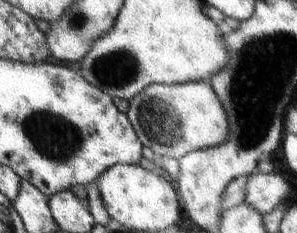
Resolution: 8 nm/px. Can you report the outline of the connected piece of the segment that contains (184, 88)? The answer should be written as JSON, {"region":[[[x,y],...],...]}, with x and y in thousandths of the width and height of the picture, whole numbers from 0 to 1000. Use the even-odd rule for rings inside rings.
{"region":[[[670,343],[616,352],[616,361],[502,361],[455,421],[434,429],[434,468],[421,489],[478,627],[502,631],[535,674],[576,674],[596,691],[650,644],[751,618],[771,584],[764,489],[697,348]]]}

